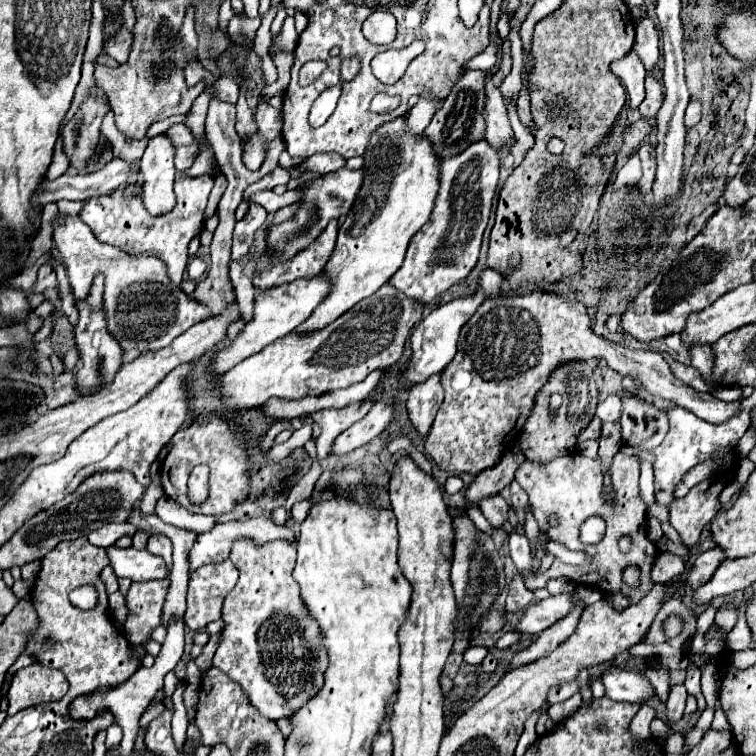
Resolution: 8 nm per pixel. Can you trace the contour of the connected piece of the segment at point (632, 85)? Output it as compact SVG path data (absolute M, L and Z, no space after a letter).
M630 51L624 61L616 61L612 65L612 73L618 73L626 91L628 91L628 103L630 109L638 109L638 105L644 101L644 77L646 77L646 69L642 65L642 61L638 59L636 51Z

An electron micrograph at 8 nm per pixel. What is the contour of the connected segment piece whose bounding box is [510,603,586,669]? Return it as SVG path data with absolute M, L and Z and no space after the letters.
M576 603L576 605L572 607L572 611L570 611L564 619L556 621L552 627L548 627L546 631L542 631L536 643L532 643L530 647L518 651L516 657L514 657L514 661L512 661L512 665L510 665L510 669L516 669L516 667L520 667L520 665L526 665L526 663L530 663L530 661L536 661L538 657L544 657L544 655L552 653L552 651L554 651L562 641L566 641L566 637L576 629L578 619L580 619L580 613L582 613L584 609L586 609L584 603Z

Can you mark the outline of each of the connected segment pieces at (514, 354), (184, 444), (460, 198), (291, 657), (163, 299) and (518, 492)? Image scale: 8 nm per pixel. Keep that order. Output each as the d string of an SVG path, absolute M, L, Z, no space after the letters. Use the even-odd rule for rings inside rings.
M546 291L510 293L490 297L462 327L458 353L444 367L440 379L444 403L426 437L424 449L438 469L448 473L470 473L492 467L512 445L530 417L536 393L548 375L562 363L580 359L606 359L608 367L624 377L636 377L640 385L666 401L672 401L704 421L724 423L738 413L740 401L718 401L698 393L674 377L660 353L632 351L592 331L588 307L576 299L564 299Z
M224 417L196 419L188 429L178 431L170 441L172 449L162 463L160 479L162 479L164 493L170 499L184 505L188 511L204 513L204 515L220 515L230 511L234 505L242 503L248 495L248 473L246 473L248 455L246 455L246 449L242 447L240 435L242 431L230 431L230 425L226 423ZM200 463L206 463L210 467L210 489L208 489L208 499L200 505L194 505L188 499L186 481L190 471Z
M478 141L462 153L444 159L440 164L440 188L436 205L428 223L412 237L404 265L388 281L400 289L406 297L428 305L440 293L448 291L454 283L464 281L478 263L482 235L490 219L492 199L498 185L498 163L500 157L486 141ZM456 203L462 203L462 221L454 221ZM454 229L454 249L442 249L448 233Z
M234 541L234 547L232 547L232 555L230 555L230 561L234 561L236 569L240 571L240 579L236 583L236 587L228 593L226 601L224 601L224 609L222 609L222 619L226 623L224 631L222 631L222 641L220 641L220 647L214 655L214 667L218 667L220 671L224 671L232 681L240 683L244 693L250 697L250 703L268 719L284 719L284 717L292 717L292 713L296 713L296 709L300 709L300 705L306 705L310 701L310 697L316 697L318 691L324 687L324 671L328 669L328 651L324 649L322 645L322 633L320 633L320 625L316 625L314 617L308 613L302 597L300 597L300 587L298 583L294 581L292 577L292 569L294 569L294 563L296 563L296 547L286 543L286 541L276 541L276 543L268 543L264 547L254 547L252 541Z
M58 215L54 221L54 241L60 249L64 263L66 263L66 271L68 271L68 279L70 279L74 297L76 299L88 297L96 273L104 273L104 285L106 285L104 287L104 313L108 317L108 333L112 333L112 337L116 337L116 341L120 341L120 347L124 349L124 353L158 351L158 349L170 345L178 335L182 335L192 325L210 317L210 311L206 305L188 297L180 285L176 285L168 279L164 261L160 261L156 257L144 257L144 255L132 257L132 255L128 255L116 247L110 247L110 245L96 241L96 237L88 229L88 225L84 225L78 217L62 219L62 223L60 223L60 219L62 217Z
M516 481L510 483L510 495L512 495L512 507L516 509L518 521L524 521L526 519L526 511L524 509L528 505L528 495L524 493L524 489Z

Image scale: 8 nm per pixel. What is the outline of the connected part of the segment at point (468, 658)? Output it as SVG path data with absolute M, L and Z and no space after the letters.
M472 646L464 652L463 658L464 661L471 665L479 665L487 654L487 648L483 646Z

